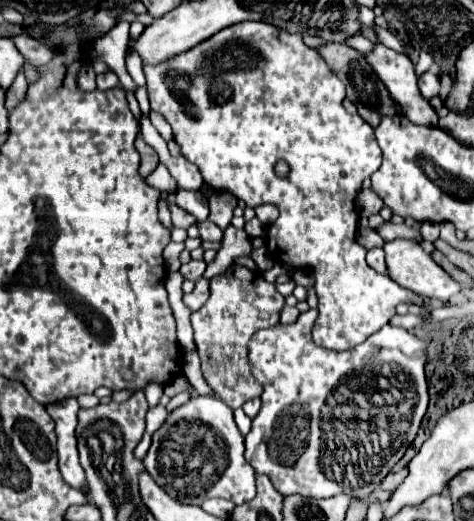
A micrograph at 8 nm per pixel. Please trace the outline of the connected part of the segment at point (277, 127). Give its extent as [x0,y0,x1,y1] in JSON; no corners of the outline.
[142,23,430,351]

